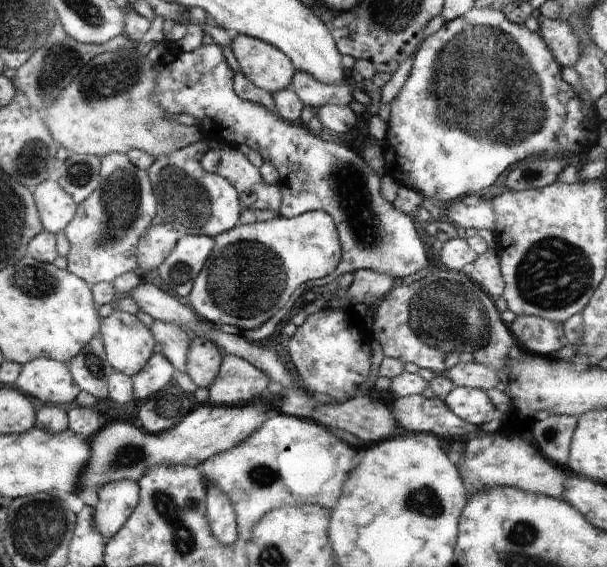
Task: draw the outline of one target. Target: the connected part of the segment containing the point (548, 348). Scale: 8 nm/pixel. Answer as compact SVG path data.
M530 315L516 316L510 324L510 331L518 337L523 350L533 355L554 357L567 344L563 323L550 319Z

